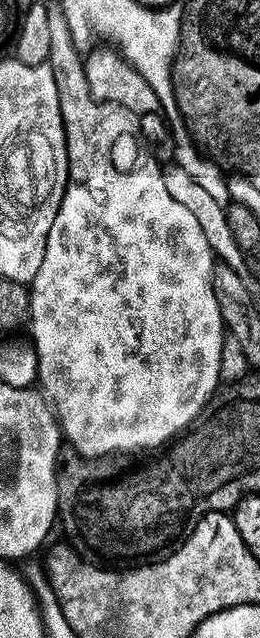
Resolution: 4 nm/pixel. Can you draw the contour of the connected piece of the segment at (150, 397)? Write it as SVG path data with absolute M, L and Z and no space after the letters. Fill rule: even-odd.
M55 31L52 35L52 55L49 59L49 66L53 69L56 75L56 87L60 91L60 111L64 115L64 127L66 128L66 146L68 147L68 155L70 156L70 186L66 188L64 195L64 203L60 207L60 211L56 215L56 223L52 223L52 235L48 235L48 243L46 244L46 258L44 264L40 267L40 275L36 275L36 279L32 283L30 289L30 325L34 329L34 338L32 344L34 350L38 353L38 379L40 389L48 398L49 404L52 406L53 412L56 414L59 426L64 434L65 440L68 442L75 454L82 459L91 459L90 457L114 457L117 453L142 453L145 449L158 449L169 446L179 435L185 434L203 416L202 408L209 403L214 397L214 392L220 389L222 379L222 356L224 355L224 347L228 340L226 324L222 322L224 306L218 301L218 296L214 290L214 271L216 268L216 258L212 247L208 243L208 238L204 236L204 231L200 228L200 223L196 220L182 204L176 203L176 199L172 199L172 195L168 195L168 187L166 186L166 174L163 166L158 166L158 161L152 154L146 150L146 145L142 142L142 125L139 114L120 109L117 105L104 105L100 101L96 101L90 93L90 83L86 78L86 67L83 57L78 55L78 49L74 46L75 38L66 31Z

